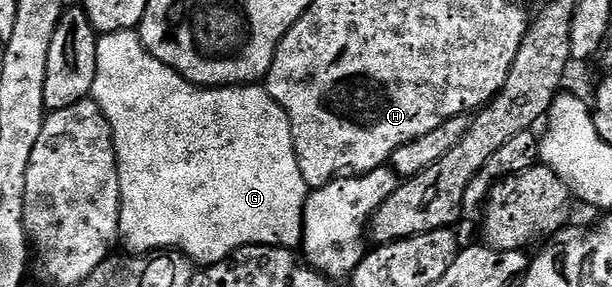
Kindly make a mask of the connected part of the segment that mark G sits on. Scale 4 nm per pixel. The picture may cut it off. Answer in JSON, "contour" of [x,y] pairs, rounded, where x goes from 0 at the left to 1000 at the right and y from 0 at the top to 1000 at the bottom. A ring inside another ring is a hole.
{"contour":[[[227,164],[225,181],[212,181],[208,195],[193,195],[186,209],[186,307],[155,303],[150,341],[163,369],[170,411],[176,411],[183,481],[186,484],[186,519],[193,554],[193,617],[196,620],[196,690],[199,693],[199,728],[196,732],[196,850],[208,882],[212,885],[252,885],[260,871],[289,871],[296,889],[309,899],[319,923],[335,927],[340,920],[358,920],[361,906],[371,906],[381,878],[391,864],[404,864],[407,850],[436,850],[446,864],[485,868],[493,847],[493,777],[497,774],[497,732],[503,659],[497,634],[497,606],[490,606],[490,578],[484,564],[484,523],[477,495],[477,439],[471,425],[471,397],[444,338],[435,321],[433,303],[422,293],[379,293],[361,307],[332,307],[325,296],[307,286],[296,265],[286,237],[275,233],[268,216],[257,209],[240,167]]]}

